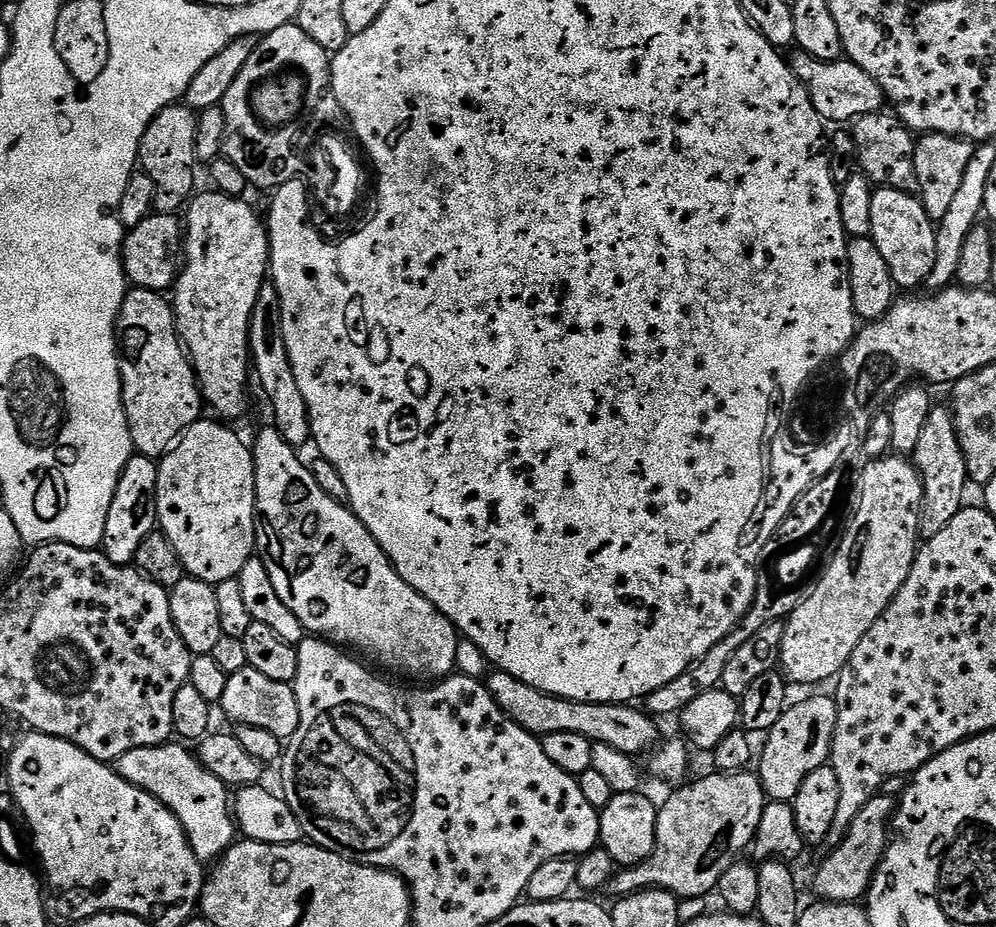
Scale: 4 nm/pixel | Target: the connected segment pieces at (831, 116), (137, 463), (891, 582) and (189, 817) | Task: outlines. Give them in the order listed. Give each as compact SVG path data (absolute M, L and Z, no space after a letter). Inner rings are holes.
M799 50L793 51L792 54L792 72L806 86L810 102L821 120L833 120L838 124L836 126L848 126L866 114L874 114L885 107L882 86L878 86L878 82L874 82L874 78L870 78L870 74L866 74L866 70L862 70L862 66L858 66L852 60L819 60Z
M134 454L126 462L118 478L114 502L110 502L110 514L106 514L106 530L102 550L106 558L115 564L131 565L138 554L138 546L157 527L156 487L159 463L150 457Z
M899 454L869 459L865 464L865 468L858 472L860 505L856 517L841 538L832 561L816 581L812 595L783 621L785 636L781 642L779 663L783 675L793 685L820 684L823 680L831 681L839 677L840 671L848 665L848 659L858 647L858 642L866 638L870 626L874 626L874 622L878 622L878 618L882 618L882 614L892 605L898 590L902 590L902 582L906 582L914 566L914 558L922 540L920 512L924 509L924 487L916 465Z
M172 743L130 750L122 754L122 758L115 760L114 767L117 774L126 778L126 782L146 790L146 794L162 802L162 806L166 806L176 815L200 864L215 865L238 840L238 825L234 804L230 799L230 789L227 784L214 778L214 774L210 774L206 766L202 766L195 751L187 752L183 743Z

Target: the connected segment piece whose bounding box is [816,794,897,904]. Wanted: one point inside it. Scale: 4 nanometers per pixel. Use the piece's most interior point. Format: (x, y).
(844, 878)

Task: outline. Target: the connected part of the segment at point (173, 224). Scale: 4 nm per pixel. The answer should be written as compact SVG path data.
M156 212L138 222L138 226L127 229L122 255L129 285L151 292L167 293L182 271L184 234L181 217L170 212Z

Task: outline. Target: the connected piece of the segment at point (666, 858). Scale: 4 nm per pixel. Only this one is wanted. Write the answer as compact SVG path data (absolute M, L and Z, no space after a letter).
M717 771L715 775L708 776L705 780L696 780L693 784L685 783L680 786L685 788L678 789L664 805L659 805L656 813L656 848L652 856L641 864L617 871L610 884L617 897L633 896L635 892L643 892L646 888L663 888L666 892L673 892L678 898L707 897L708 892L717 891L722 874L726 874L730 865L737 863L739 856L736 855L747 844L749 847L755 841L758 822L762 822L766 797L759 775L755 771Z

